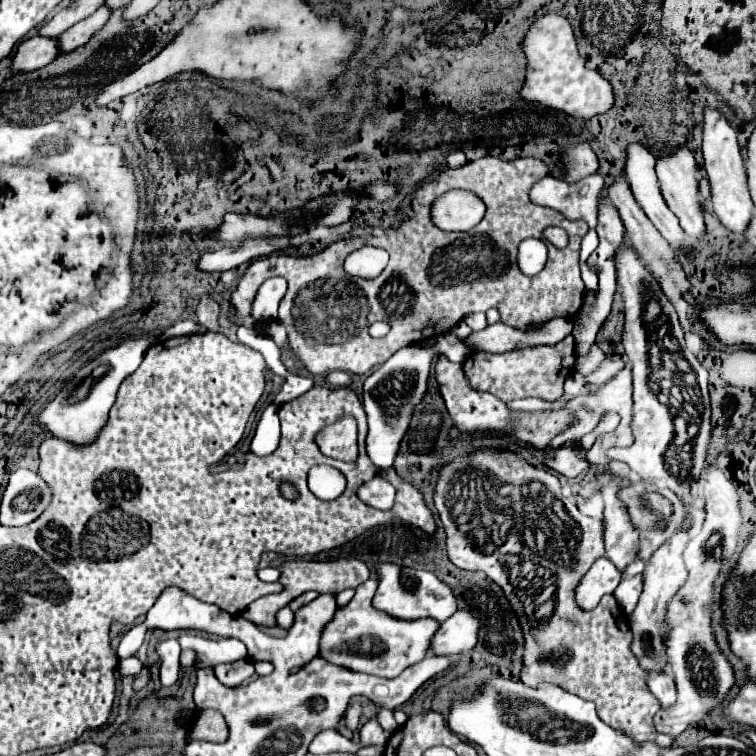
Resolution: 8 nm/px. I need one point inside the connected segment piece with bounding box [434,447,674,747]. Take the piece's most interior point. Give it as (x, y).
(502, 515)

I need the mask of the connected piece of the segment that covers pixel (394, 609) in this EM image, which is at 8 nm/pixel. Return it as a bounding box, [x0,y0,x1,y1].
[372,563,456,623]

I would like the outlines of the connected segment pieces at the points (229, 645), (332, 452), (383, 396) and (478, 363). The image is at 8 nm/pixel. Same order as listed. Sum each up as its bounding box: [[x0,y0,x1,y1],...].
[[178,637,248,667],[316,415,358,461],[364,345,438,469],[462,335,574,403]]

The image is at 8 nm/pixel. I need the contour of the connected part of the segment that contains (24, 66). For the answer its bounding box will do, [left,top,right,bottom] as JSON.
[10,35,58,73]

